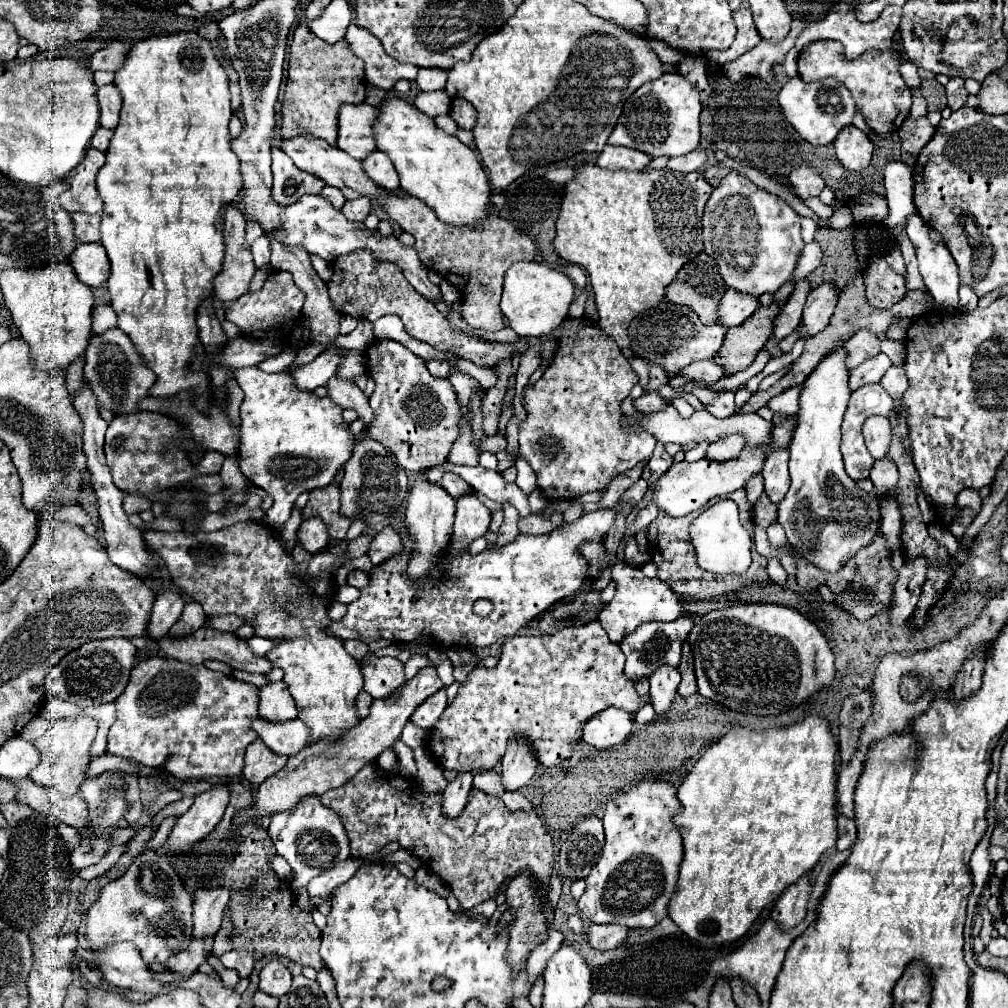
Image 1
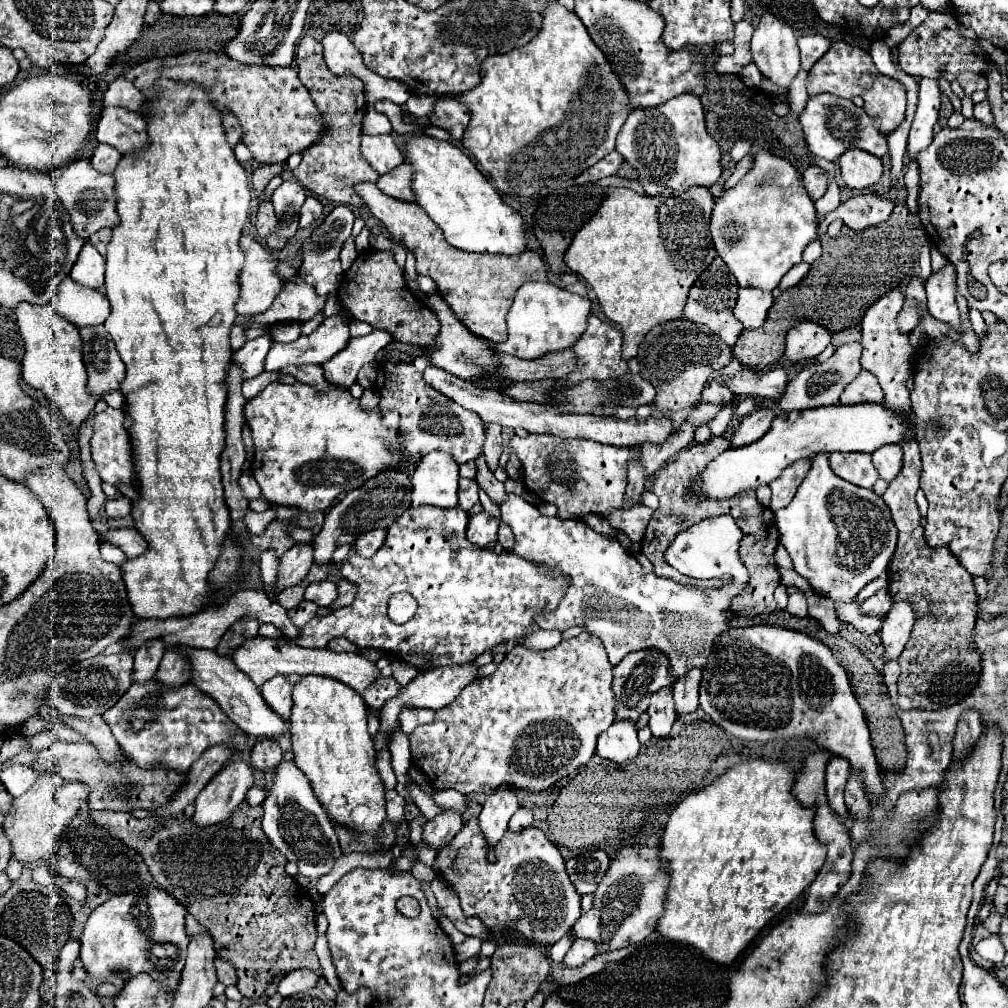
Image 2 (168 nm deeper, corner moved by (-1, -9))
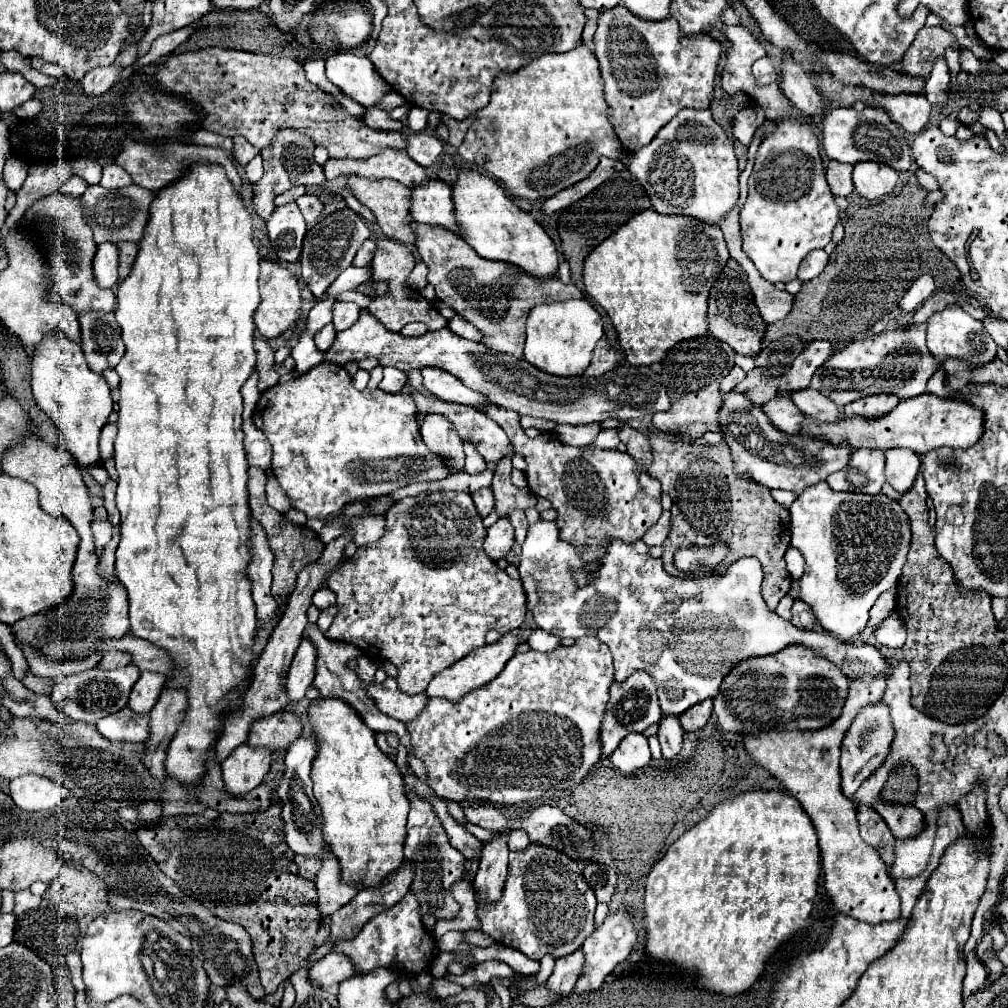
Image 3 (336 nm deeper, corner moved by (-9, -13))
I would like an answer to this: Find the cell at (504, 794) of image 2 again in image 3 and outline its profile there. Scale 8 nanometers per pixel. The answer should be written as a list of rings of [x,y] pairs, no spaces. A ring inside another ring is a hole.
[[[504,833],[502,837],[496,837],[486,843],[480,859],[480,869],[474,879],[474,889],[478,901],[486,905],[494,905],[500,901],[504,883],[508,873],[508,845],[504,845]]]

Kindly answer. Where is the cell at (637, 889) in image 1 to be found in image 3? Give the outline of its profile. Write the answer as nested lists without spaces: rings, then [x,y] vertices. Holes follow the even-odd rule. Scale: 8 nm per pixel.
[[[626,909],[608,915],[604,919],[604,923],[582,945],[584,969],[582,969],[582,975],[578,977],[578,981],[574,985],[574,993],[576,995],[586,995],[590,991],[598,991],[602,987],[606,975],[612,973],[612,969],[630,955],[636,939],[638,939],[638,929],[632,925],[632,917],[630,917],[630,913]]]

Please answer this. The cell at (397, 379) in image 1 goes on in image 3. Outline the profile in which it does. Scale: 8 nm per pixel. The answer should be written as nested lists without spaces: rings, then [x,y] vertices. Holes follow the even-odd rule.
[[[414,391],[414,397],[416,397],[418,411],[422,415],[440,413],[452,421],[460,437],[470,437],[486,463],[500,461],[512,451],[512,443],[508,435],[504,433],[504,429],[496,421],[480,413],[478,409],[468,407],[468,405],[436,401],[436,397],[426,397],[418,391]]]

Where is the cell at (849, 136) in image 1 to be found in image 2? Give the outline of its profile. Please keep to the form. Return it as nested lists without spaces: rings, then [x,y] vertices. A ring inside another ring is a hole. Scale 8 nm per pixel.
[[[848,149],[836,161],[842,171],[842,179],[852,189],[872,187],[882,177],[882,161],[866,151]]]

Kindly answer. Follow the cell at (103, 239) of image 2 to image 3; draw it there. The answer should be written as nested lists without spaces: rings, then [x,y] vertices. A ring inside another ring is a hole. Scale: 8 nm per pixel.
[[[118,243],[120,247],[120,279],[118,281],[124,281],[132,269],[132,263],[136,261],[136,255],[138,255],[138,243]]]

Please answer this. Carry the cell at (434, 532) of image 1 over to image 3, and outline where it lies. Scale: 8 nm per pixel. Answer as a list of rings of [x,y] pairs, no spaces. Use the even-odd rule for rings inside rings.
[[[430,413],[422,419],[420,425],[420,433],[422,439],[426,443],[426,447],[434,453],[438,453],[440,457],[448,459],[448,467],[454,473],[462,473],[464,471],[464,449],[462,449],[462,439],[458,437],[458,433],[454,431],[452,423],[436,413]]]

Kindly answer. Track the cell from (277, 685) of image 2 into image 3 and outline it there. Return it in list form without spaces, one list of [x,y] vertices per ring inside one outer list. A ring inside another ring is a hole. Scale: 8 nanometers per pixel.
[[[302,637],[300,647],[292,659],[290,671],[288,671],[288,681],[286,681],[286,691],[290,701],[300,701],[306,693],[306,689],[312,685],[314,675],[316,675],[316,647],[308,637]]]

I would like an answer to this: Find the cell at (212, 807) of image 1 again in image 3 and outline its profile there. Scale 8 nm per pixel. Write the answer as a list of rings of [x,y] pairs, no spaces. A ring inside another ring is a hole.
[[[248,743],[236,747],[236,751],[232,751],[222,761],[222,773],[228,791],[238,795],[252,791],[268,773],[272,759],[274,759],[274,751],[268,747],[258,749]]]

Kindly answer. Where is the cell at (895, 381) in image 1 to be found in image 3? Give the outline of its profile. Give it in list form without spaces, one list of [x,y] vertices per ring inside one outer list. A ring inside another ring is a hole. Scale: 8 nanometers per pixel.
[[[941,367],[928,381],[926,391],[939,397],[954,396],[958,390],[953,390],[944,386],[945,370]]]

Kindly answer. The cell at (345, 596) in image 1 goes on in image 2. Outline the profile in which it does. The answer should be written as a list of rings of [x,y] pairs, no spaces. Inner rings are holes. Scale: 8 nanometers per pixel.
[[[320,581],[320,583],[310,583],[306,587],[304,599],[314,601],[320,607],[330,607],[338,599],[338,587],[330,581]]]

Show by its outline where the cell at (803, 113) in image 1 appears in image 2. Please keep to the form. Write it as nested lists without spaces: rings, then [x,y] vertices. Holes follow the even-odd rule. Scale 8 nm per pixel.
[[[832,93],[814,95],[806,101],[806,107],[798,115],[798,121],[802,125],[804,139],[816,157],[834,161],[852,147],[874,153],[876,157],[884,157],[888,153],[886,137],[874,129],[874,121],[866,115],[866,111],[862,107],[856,107],[850,99],[842,99]]]

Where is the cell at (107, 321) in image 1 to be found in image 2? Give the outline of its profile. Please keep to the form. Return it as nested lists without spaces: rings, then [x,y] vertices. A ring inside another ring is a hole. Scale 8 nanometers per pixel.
[[[66,277],[58,287],[58,313],[78,327],[102,325],[110,315],[110,303],[106,295],[96,289],[76,285]]]

